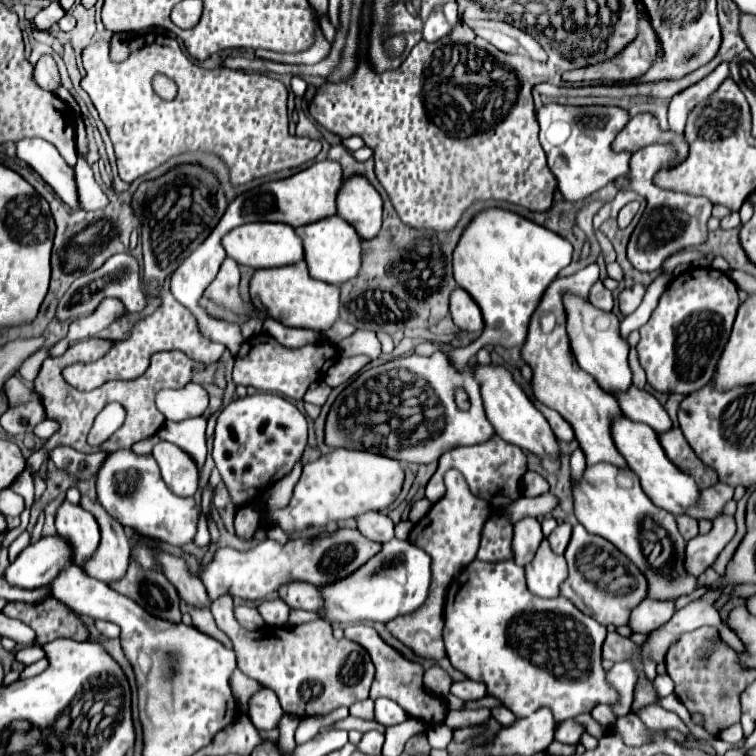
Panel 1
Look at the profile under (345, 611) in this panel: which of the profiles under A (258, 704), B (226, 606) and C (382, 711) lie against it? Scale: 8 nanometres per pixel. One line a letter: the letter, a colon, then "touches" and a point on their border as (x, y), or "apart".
A: apart
B: touches (326, 621)
C: apart

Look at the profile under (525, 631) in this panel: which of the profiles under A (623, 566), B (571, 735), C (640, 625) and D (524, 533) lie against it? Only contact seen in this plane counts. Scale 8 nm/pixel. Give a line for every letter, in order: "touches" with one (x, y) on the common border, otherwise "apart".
A: touches (583, 612)
B: touches (566, 719)
C: apart
D: touches (517, 563)

